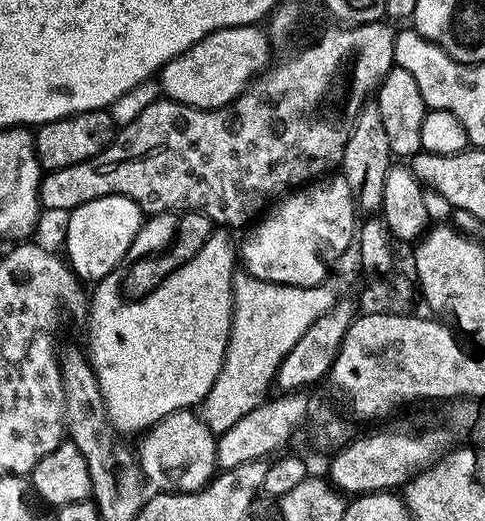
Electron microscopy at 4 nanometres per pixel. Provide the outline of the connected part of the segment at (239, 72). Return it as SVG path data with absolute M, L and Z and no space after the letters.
M259 26L223 27L190 45L186 53L174 57L158 73L161 92L175 103L214 111L226 107L245 94L249 83L269 66L270 39Z

